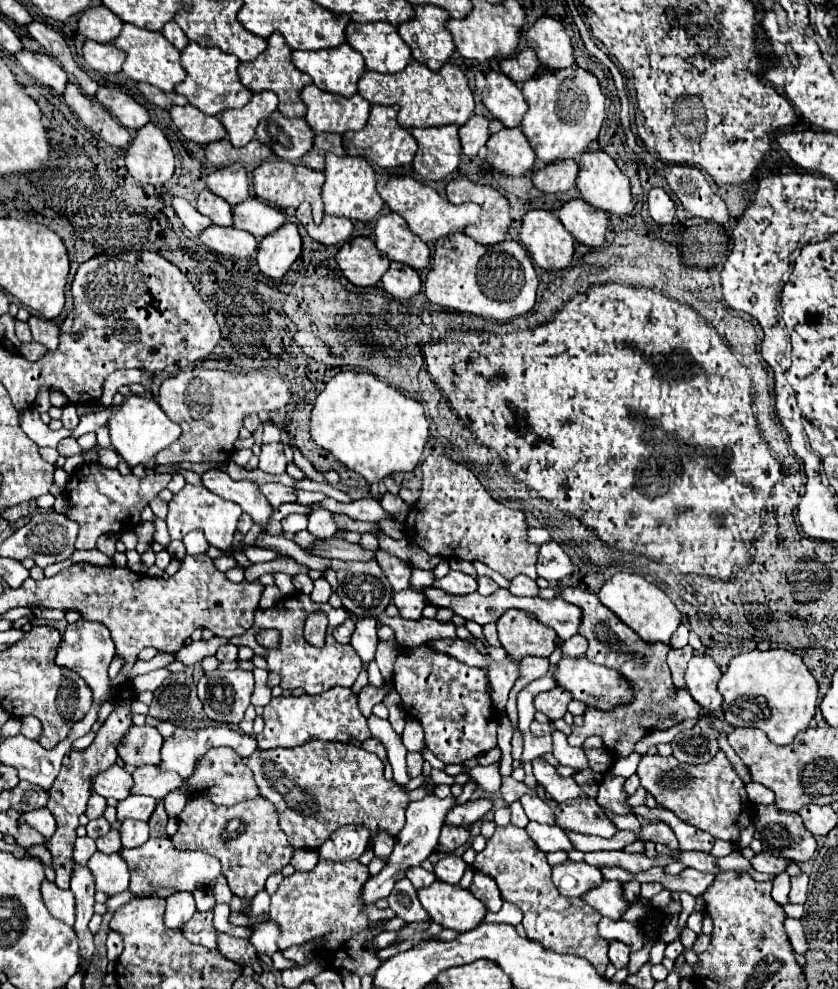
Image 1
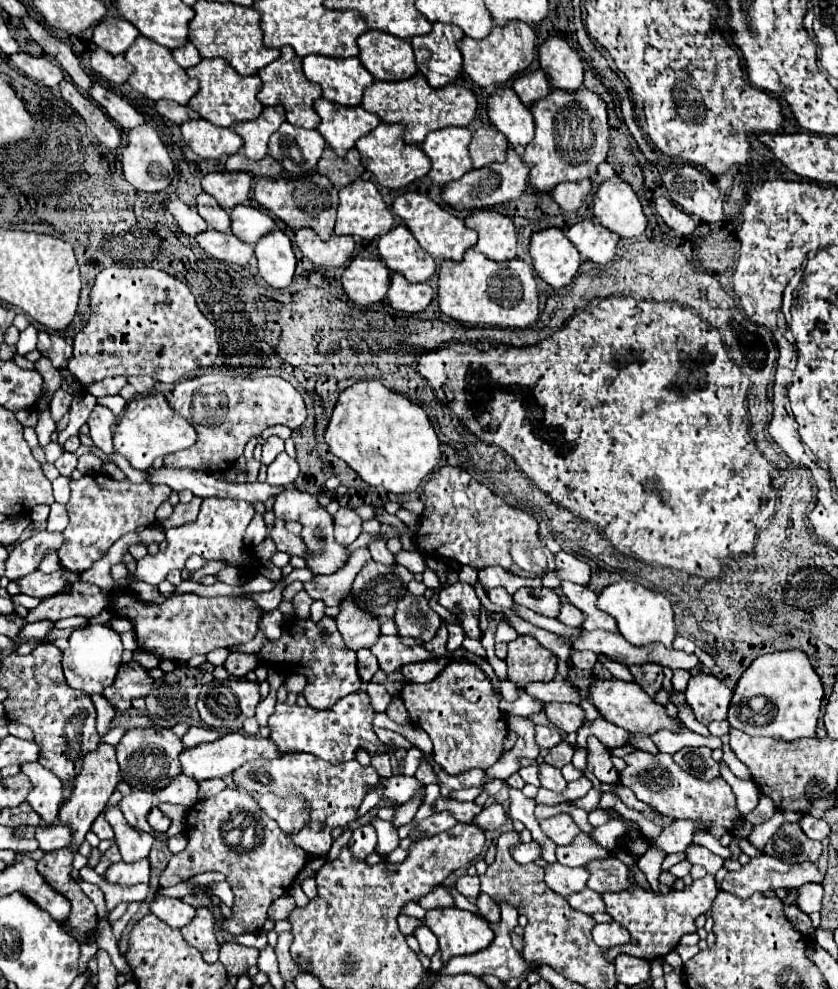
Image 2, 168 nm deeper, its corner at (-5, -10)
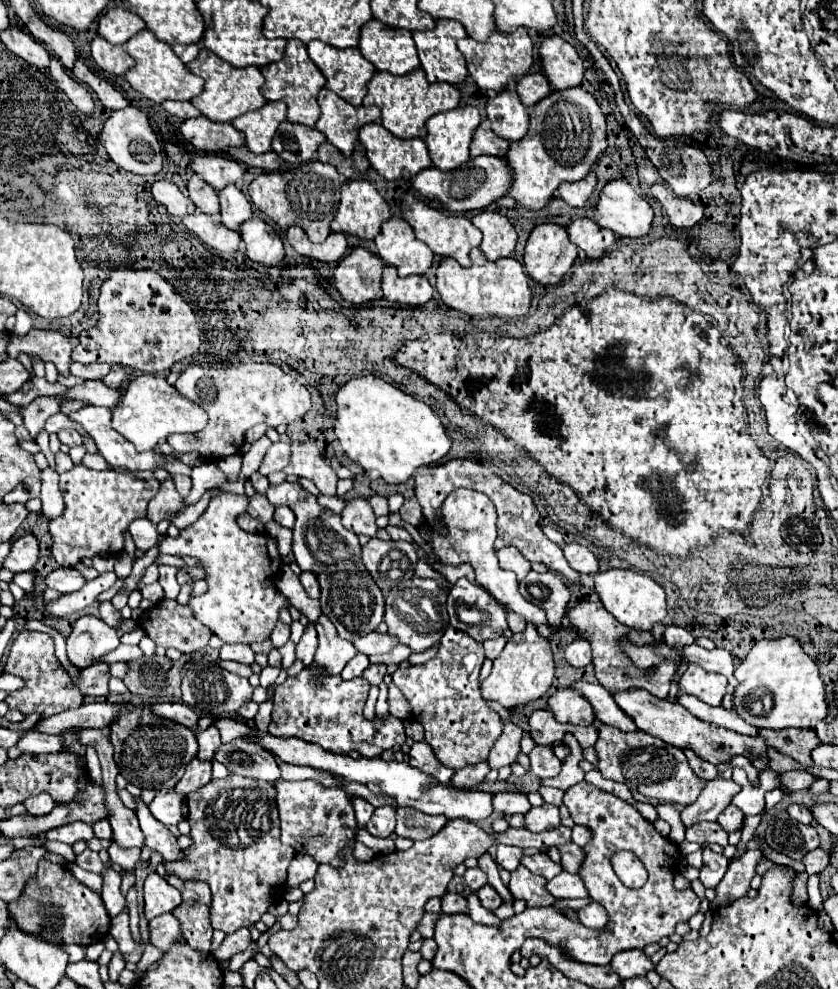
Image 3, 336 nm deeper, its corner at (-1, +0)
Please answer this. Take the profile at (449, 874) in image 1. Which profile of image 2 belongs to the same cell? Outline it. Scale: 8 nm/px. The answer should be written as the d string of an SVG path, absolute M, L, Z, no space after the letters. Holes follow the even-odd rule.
M464 875L464 877L460 877L458 879L458 883L456 883L456 889L464 895L464 897L478 897L480 895L480 879L474 875L474 877L470 877L470 875Z

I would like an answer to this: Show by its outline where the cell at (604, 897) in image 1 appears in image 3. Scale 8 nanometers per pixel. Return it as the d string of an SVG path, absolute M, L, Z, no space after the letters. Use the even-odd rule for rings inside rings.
M562 871L558 877L548 881L546 889L556 897L556 899L578 899L578 897L588 897L588 889L584 887L580 875L572 875Z

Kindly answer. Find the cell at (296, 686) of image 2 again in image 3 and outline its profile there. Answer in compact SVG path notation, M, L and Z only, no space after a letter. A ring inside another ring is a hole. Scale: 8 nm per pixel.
M308 623L308 625L306 625L306 631L304 631L302 639L300 639L300 643L296 645L296 657L298 657L304 665L310 665L310 663L314 661L316 647L318 647L316 629L314 629L314 623Z

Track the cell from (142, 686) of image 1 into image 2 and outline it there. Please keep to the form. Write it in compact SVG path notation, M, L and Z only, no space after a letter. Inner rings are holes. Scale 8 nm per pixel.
M132 657L128 663L122 663L118 675L110 687L102 691L102 695L120 711L132 709L134 697L146 697L150 691L152 679L146 675L146 669Z

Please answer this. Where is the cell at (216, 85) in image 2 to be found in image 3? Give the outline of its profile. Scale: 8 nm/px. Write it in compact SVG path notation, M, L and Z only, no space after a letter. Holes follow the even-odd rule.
M200 49L198 57L192 63L188 63L188 69L194 75L200 75L204 79L204 91L198 97L194 97L192 103L210 121L226 123L226 121L232 121L232 119L248 113L248 111L256 111L266 103L266 99L260 93L260 87L264 85L264 77L262 77L258 67L242 67L242 69L238 69L238 67L230 65L228 61L222 61L212 51Z

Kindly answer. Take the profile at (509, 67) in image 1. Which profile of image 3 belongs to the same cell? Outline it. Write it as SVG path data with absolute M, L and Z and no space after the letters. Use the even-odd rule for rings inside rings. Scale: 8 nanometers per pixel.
M526 73L518 79L516 91L518 91L522 103L526 107L532 107L540 99L544 99L552 89L550 89L550 83L546 81L546 77L542 73Z

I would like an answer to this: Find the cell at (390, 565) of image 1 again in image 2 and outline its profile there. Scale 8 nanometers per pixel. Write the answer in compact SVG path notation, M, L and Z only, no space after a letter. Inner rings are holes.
M378 537L378 539L370 541L370 543L368 543L368 551L370 551L372 559L374 559L374 561L378 561L378 563L394 563L394 561L396 561L396 559L394 559L394 555L388 551L386 541L384 541L382 537Z

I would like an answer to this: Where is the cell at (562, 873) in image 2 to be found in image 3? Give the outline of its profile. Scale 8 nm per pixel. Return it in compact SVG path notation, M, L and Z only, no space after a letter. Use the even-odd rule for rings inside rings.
M538 853L538 855L532 855L532 857L522 857L520 861L522 865L526 865L532 873L536 875L542 875L544 879L554 879L558 873L562 873L562 863L556 863L552 861L546 853Z

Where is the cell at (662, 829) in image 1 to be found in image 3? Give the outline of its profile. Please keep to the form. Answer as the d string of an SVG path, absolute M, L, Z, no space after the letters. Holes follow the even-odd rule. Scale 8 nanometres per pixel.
M726 779L710 781L702 789L700 797L692 805L684 807L684 811L680 813L684 827L692 827L702 821L716 821L716 817L730 805L732 795L738 791L740 787L734 781L726 781Z

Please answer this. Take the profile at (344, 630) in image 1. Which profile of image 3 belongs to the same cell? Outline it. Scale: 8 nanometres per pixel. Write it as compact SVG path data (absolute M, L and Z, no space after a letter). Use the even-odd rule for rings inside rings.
M300 483L270 485L266 497L272 505L286 505L294 511L294 559L302 571L314 571L318 575L322 613L334 623L338 635L356 641L358 637L372 633L384 617L384 597L362 565L358 537L344 529L340 517L330 509L324 509L316 495L308 493Z

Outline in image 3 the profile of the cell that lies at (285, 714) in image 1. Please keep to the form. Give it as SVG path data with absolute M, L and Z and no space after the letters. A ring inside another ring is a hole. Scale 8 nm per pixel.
M302 669L298 677L288 677L282 685L276 685L268 733L276 737L298 737L308 743L316 743L326 751L342 755L358 751L362 757L378 757L384 749L398 749L406 741L402 721L396 717L376 721L364 719L362 709L368 699L368 691L370 683L366 683L362 677L344 681L340 675L328 677L324 687L314 687L312 671Z

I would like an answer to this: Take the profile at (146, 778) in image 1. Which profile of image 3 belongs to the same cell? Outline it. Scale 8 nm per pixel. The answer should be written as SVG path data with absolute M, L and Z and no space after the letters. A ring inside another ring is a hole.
M194 759L190 761L190 765L186 765L186 771L178 781L178 785L174 787L174 793L186 797L188 793L194 793L196 789L204 787L210 779L212 779L212 765L208 761Z

